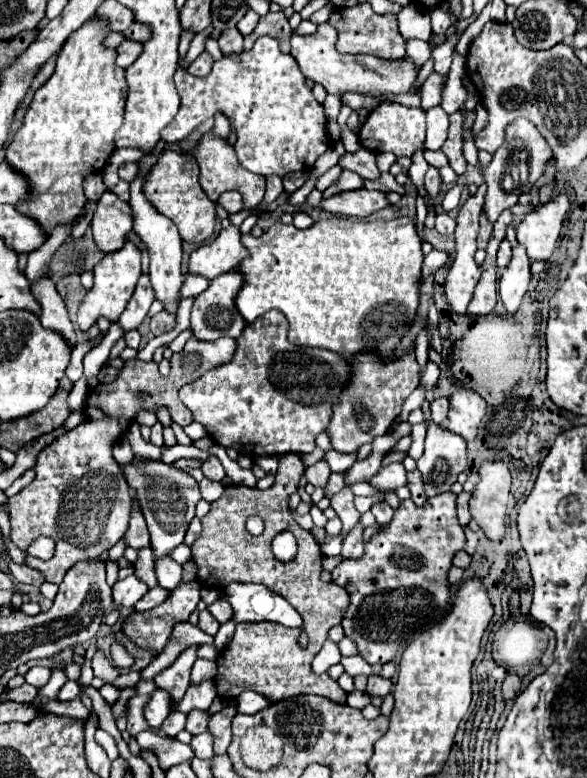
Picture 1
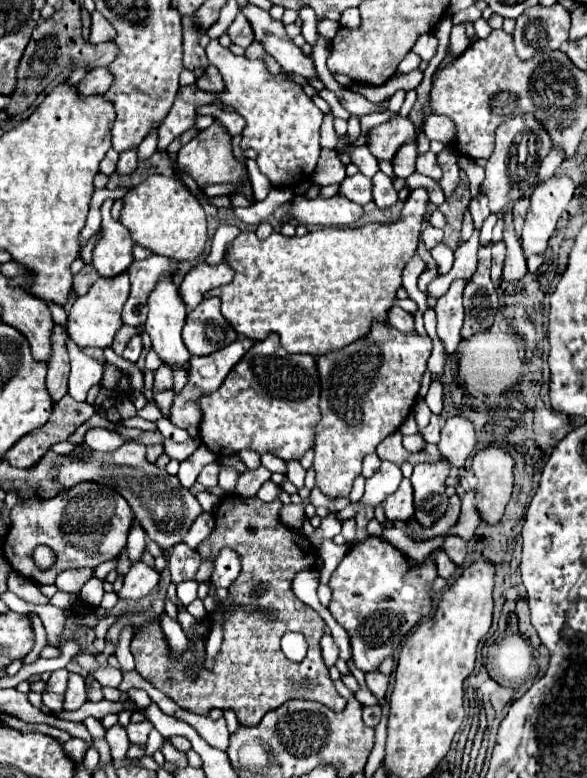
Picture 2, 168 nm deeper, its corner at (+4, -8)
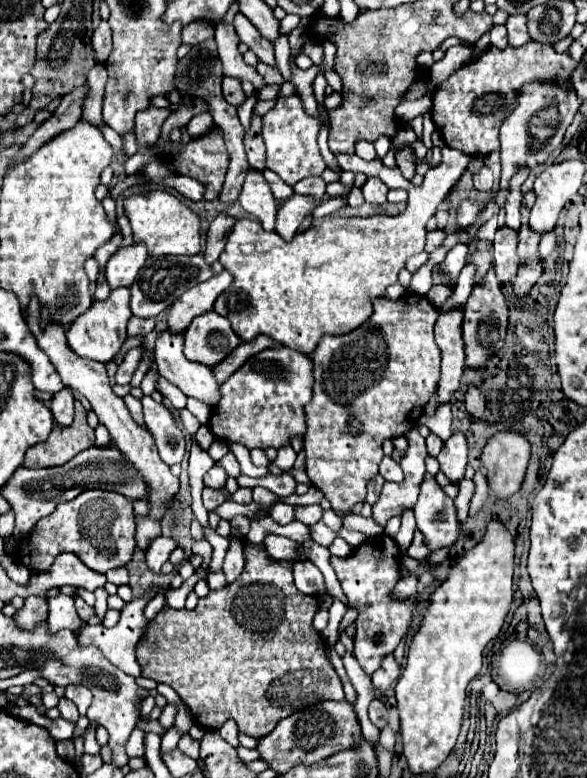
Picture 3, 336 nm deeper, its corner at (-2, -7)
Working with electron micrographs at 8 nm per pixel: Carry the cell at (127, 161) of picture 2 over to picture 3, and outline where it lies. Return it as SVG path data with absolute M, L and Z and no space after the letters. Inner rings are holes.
M148 107L136 113L134 117L134 133L138 139L140 147L152 147L162 131L164 121L170 117L170 113L174 111L170 107L166 109L156 109L156 107Z

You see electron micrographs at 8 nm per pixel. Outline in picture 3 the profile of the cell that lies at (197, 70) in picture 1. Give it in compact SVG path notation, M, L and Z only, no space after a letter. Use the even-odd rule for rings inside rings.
M224 77L222 81L222 91L224 91L224 99L234 105L234 107L240 107L244 101L246 101L246 95L242 91L242 85L238 79L232 79L232 77Z

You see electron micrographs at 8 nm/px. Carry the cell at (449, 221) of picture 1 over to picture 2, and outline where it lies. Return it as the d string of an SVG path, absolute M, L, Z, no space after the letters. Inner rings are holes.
M426 226L424 232L422 232L422 238L424 238L424 244L426 244L428 250L430 250L432 246L440 244L440 242L442 242L442 236L444 236L444 230L434 228L434 226Z

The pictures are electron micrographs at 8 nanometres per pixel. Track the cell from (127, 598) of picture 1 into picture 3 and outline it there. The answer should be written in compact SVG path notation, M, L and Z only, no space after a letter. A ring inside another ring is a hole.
M160 535L160 537L148 547L148 551L146 551L146 565L148 565L152 571L160 573L160 567L170 559L170 553L172 553L176 547L178 547L178 545L176 545L176 541L174 541L172 537Z

